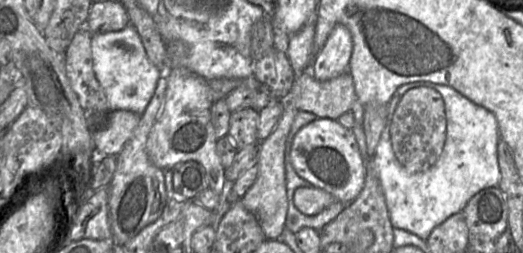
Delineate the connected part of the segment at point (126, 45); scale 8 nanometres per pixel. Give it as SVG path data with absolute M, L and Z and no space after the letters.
M128 24L115 32L91 35L93 70L107 98L109 111L128 110L142 114L147 108L160 77L167 77L168 66L160 70L147 57L137 30Z

